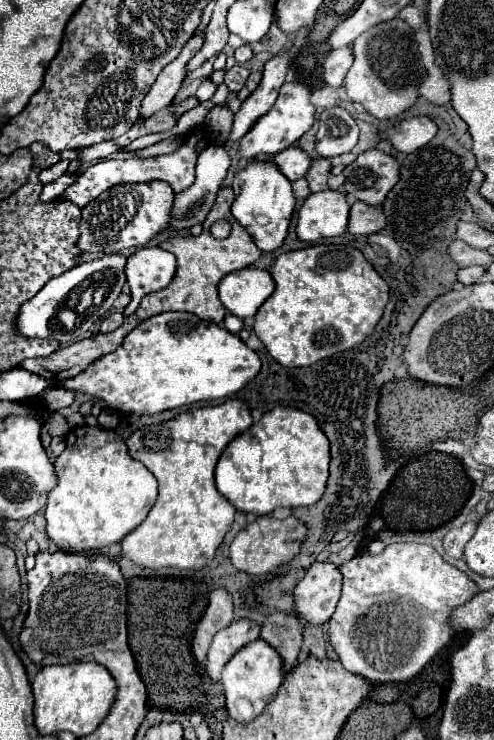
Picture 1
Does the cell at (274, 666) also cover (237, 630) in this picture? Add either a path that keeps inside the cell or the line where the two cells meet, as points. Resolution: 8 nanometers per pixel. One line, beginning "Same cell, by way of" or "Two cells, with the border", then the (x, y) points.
Two cells, with the border (221, 682), (221, 672), (224, 665), (227, 665), (228, 661), (244, 645), (260, 638)

